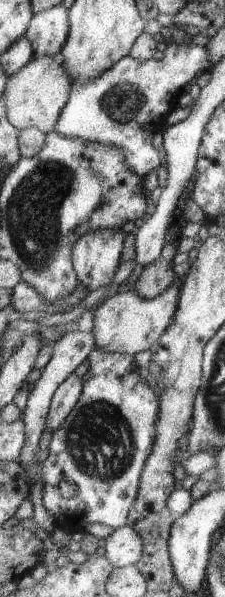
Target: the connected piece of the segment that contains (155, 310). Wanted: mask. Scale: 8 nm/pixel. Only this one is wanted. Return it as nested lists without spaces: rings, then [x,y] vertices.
[[[182,281],[174,284],[155,299],[145,299],[135,288],[130,292],[116,293],[104,300],[94,312],[94,325],[91,333],[95,336],[98,349],[108,353],[136,356],[142,350],[152,348],[173,323],[174,315],[179,309],[179,296]]]

